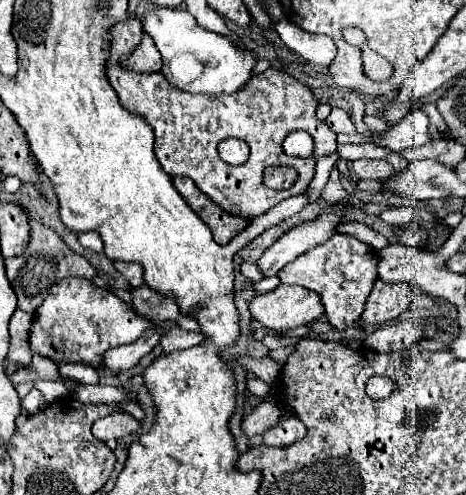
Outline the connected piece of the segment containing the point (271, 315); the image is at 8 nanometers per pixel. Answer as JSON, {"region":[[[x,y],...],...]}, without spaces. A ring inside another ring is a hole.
{"region":[[[280,284],[272,292],[254,294],[250,314],[264,328],[276,332],[296,326],[306,326],[322,316],[322,302],[316,292],[302,286]]]}

